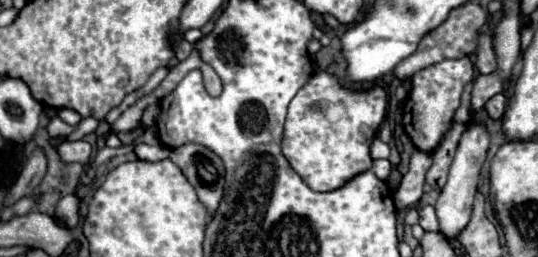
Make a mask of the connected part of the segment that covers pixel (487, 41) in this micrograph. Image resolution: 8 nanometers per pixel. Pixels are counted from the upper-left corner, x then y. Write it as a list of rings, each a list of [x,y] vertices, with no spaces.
[[[488,32],[480,34],[478,54],[476,54],[476,68],[484,76],[488,76],[488,72],[496,72],[496,56],[494,56],[494,50],[492,50],[492,36]]]

